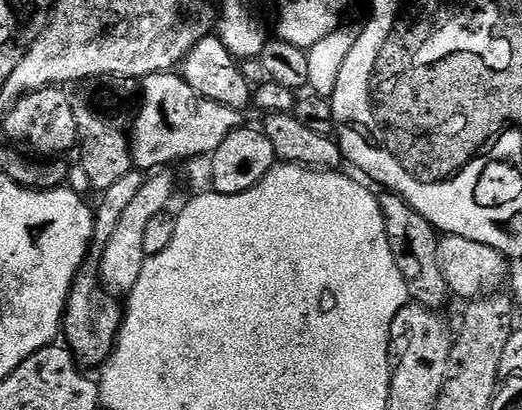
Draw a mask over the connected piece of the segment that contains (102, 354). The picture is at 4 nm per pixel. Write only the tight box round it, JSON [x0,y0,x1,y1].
[61,264,124,368]

